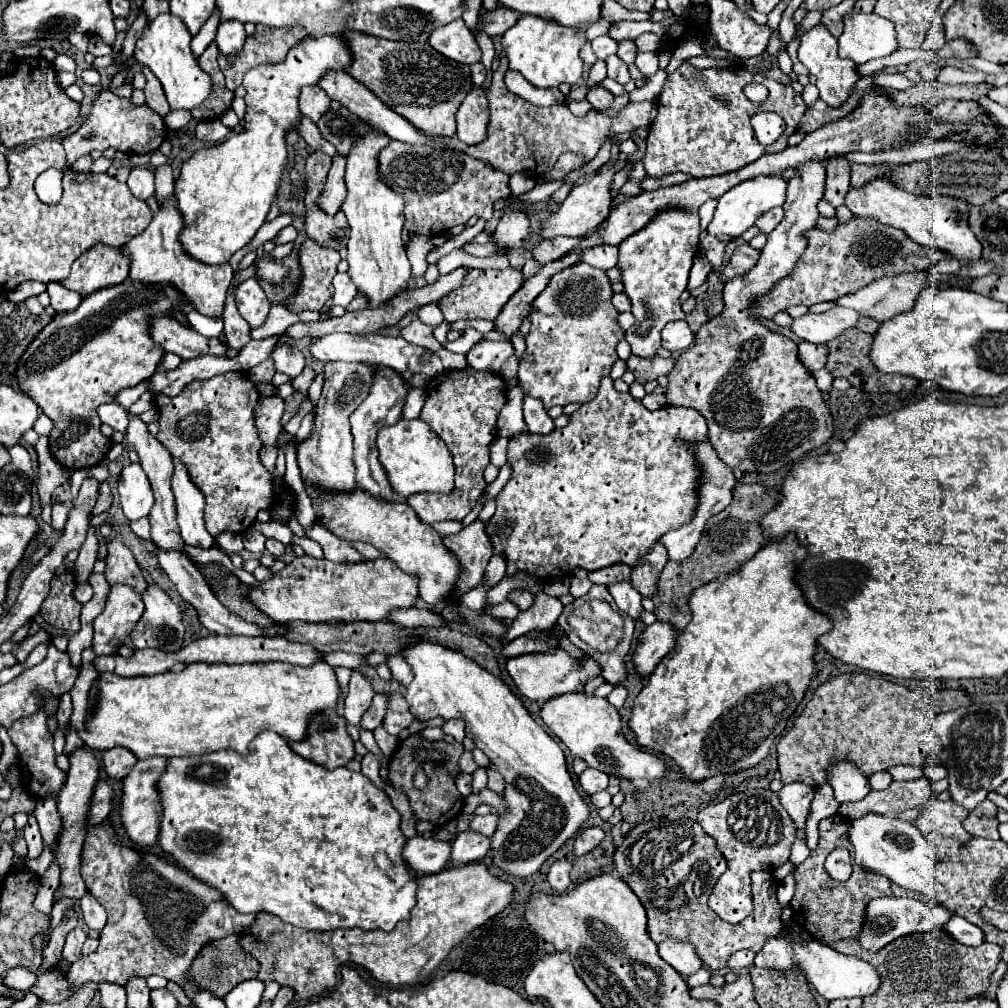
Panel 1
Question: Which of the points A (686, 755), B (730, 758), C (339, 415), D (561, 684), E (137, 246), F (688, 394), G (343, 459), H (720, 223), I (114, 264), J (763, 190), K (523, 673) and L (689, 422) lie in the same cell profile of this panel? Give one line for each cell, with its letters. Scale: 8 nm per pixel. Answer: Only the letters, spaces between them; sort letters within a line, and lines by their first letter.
A B
C G
D K
E
F
H J
I
L

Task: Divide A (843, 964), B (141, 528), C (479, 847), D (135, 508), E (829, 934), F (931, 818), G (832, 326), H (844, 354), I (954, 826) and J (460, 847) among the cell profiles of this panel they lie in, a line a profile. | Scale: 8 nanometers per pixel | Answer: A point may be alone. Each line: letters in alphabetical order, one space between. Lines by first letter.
A
B
C J
D
E
F I
G
H

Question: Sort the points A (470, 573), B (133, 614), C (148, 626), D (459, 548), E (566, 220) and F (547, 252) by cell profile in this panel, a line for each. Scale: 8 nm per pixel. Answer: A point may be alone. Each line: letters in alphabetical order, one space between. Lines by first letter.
A D
B
C
E
F

